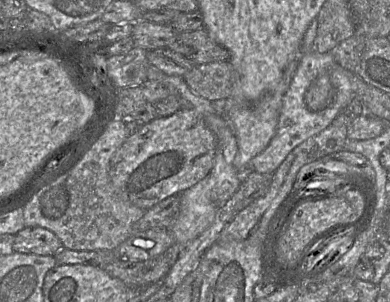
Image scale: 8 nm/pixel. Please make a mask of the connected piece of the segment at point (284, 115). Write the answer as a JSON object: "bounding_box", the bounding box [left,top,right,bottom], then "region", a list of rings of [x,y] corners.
{"bounding_box":[248,19,356,174],"region":[[[314,19],[301,42],[298,66],[292,76],[289,89],[283,96],[276,133],[265,150],[251,159],[248,171],[272,174],[296,146],[328,127],[356,98],[351,88],[354,73],[337,63],[330,51],[310,52],[317,27],[318,22]]]}

